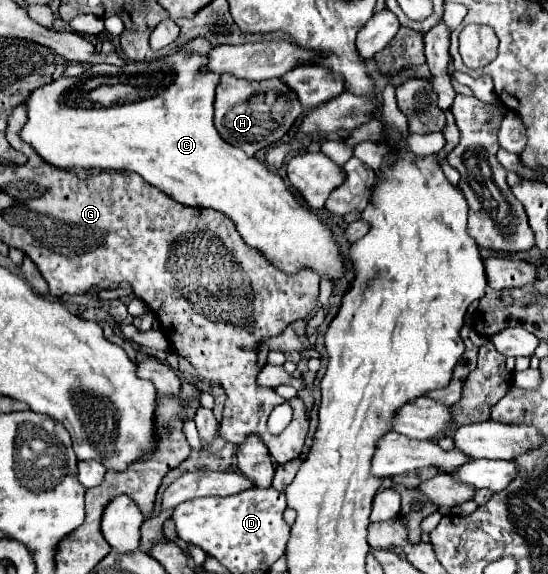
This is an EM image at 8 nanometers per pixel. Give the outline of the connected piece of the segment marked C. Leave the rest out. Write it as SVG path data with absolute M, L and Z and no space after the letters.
M172 53L172 55L166 55L158 61L152 61L150 65L144 63L144 67L150 67L150 71L160 71L162 67L166 69L166 89L162 87L162 91L158 91L154 97L148 97L148 99L138 99L138 101L132 101L132 103L122 103L122 105L112 105L112 107L80 107L76 105L76 97L78 97L78 79L74 77L66 77L66 75L60 75L58 79L54 79L52 83L44 85L44 87L38 87L34 89L26 101L22 103L24 109L26 109L26 123L22 125L20 129L20 139L24 143L28 143L36 153L38 157L42 157L42 161L46 161L48 165L52 167L58 167L58 169L102 169L102 171L122 171L122 173L138 173L146 183L158 187L160 191L164 191L168 197L172 197L174 201L178 203L184 203L188 207L212 207L220 213L226 213L238 227L240 235L244 237L244 241L260 251L264 251L264 255L274 263L278 265L280 269L286 269L286 273L296 273L296 269L302 269L302 267L310 267L314 269L316 273L322 273L326 275L328 279L338 279L340 277L340 269L342 269L342 259L338 255L340 247L338 243L334 241L330 229L318 219L316 213L308 211L306 207L302 207L296 197L290 193L290 187L284 183L284 179L278 175L278 173L272 173L264 163L260 163L258 159L254 157L246 157L240 149L228 145L218 133L216 133L216 127L214 127L214 89L218 85L218 79L220 75L214 75L214 73L200 73L200 67L206 65L206 55L194 55L194 53Z

